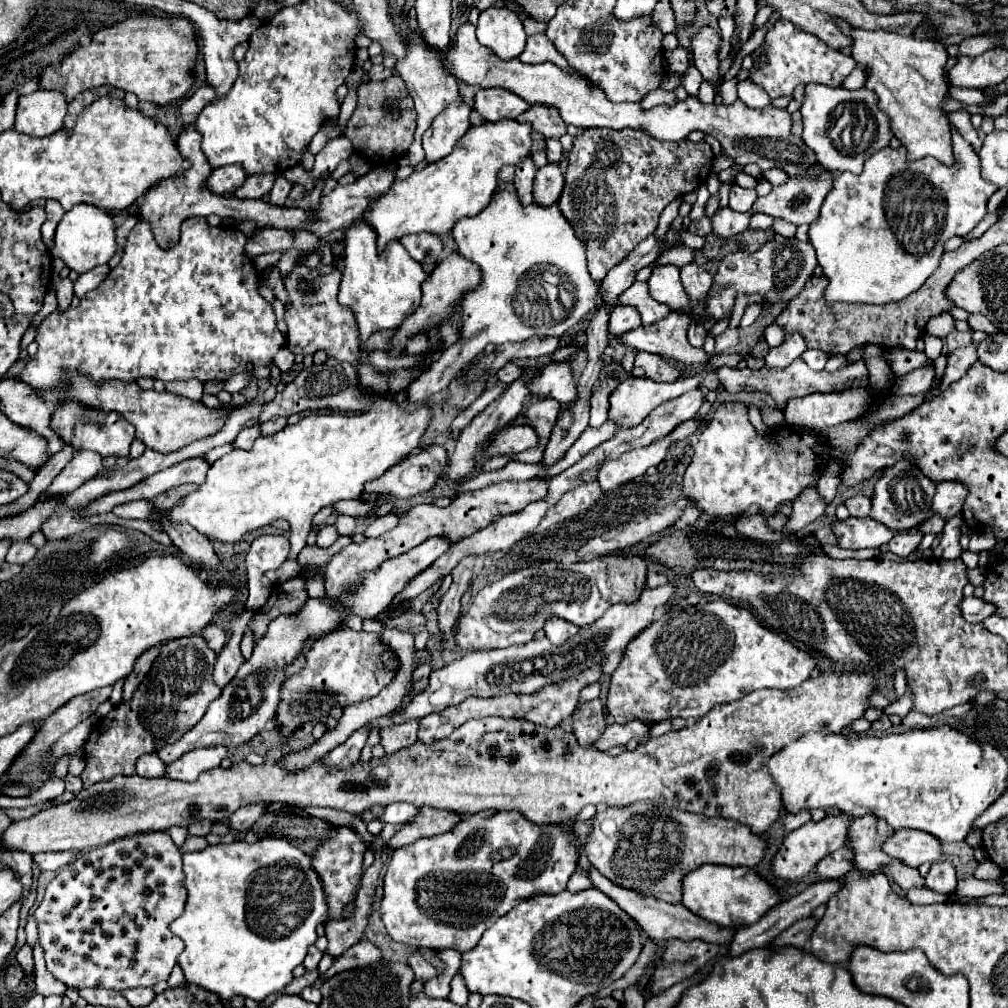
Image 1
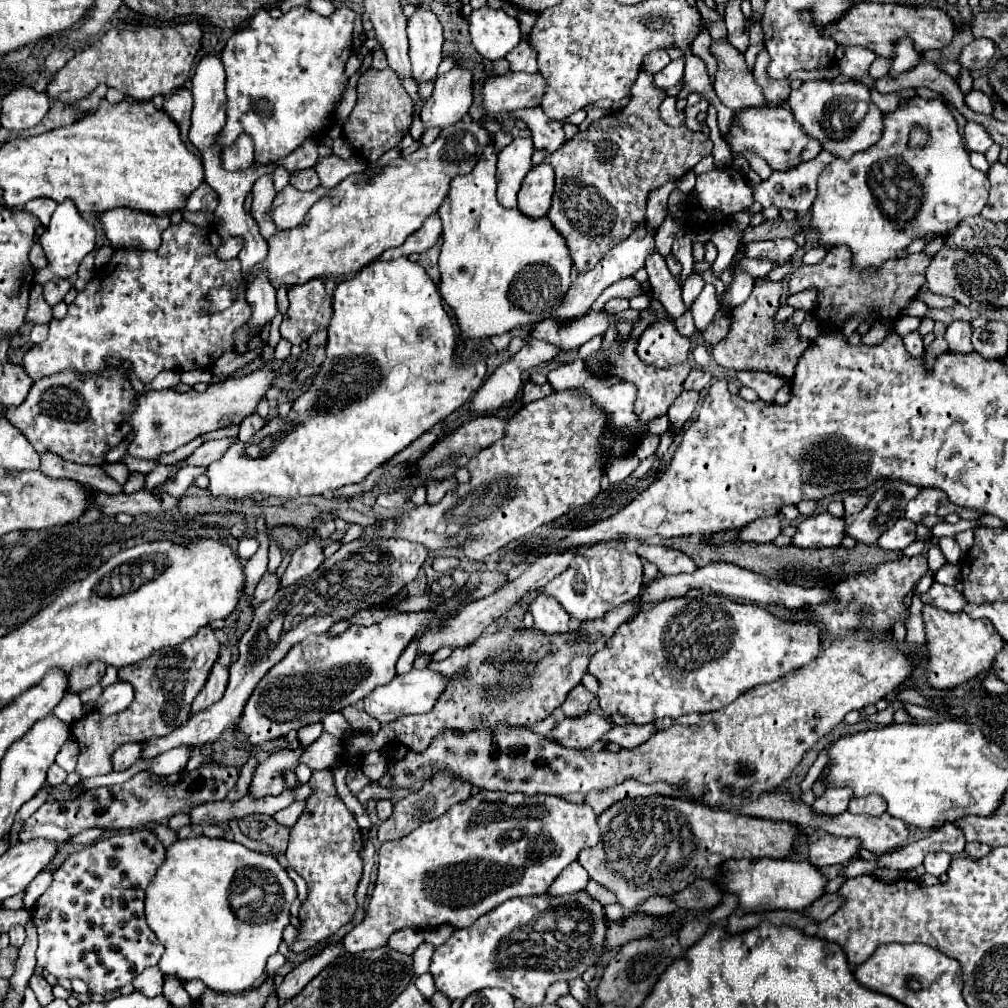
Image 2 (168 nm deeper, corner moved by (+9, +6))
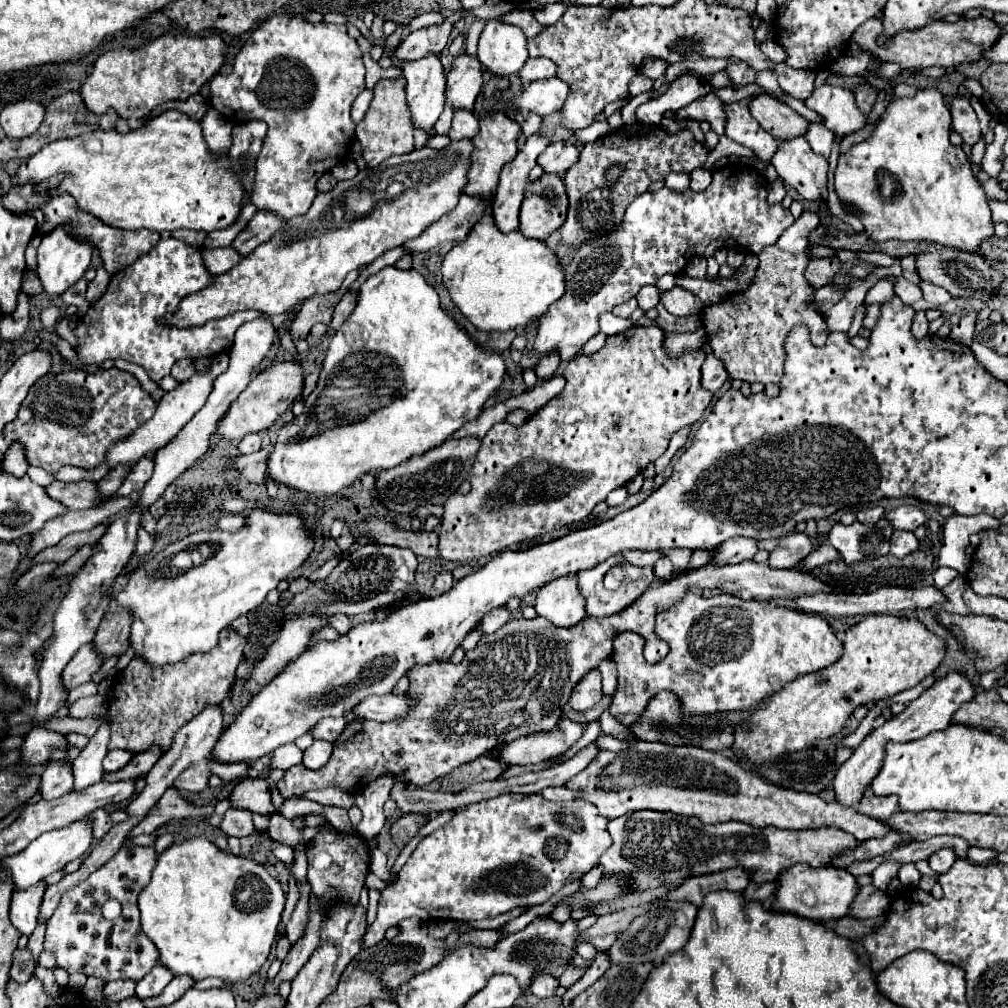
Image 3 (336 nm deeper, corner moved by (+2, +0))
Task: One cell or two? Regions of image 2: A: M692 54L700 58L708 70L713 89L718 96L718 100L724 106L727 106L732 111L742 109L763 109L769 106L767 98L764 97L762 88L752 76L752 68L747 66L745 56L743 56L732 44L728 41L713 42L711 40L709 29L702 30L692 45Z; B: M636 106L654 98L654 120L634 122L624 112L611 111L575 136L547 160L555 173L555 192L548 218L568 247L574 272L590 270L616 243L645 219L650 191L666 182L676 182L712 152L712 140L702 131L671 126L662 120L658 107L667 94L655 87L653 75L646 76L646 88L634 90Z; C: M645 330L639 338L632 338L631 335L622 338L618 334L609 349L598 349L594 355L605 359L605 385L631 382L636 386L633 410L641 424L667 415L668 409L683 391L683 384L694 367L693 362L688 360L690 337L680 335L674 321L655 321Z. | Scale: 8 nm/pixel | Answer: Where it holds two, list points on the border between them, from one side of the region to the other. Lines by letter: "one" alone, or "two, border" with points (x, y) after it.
A: two, border (712, 43), (710, 52), (717, 61), (713, 83)
B: one
C: two, border (639, 338), (635, 348), (636, 353), (652, 365), (665, 367), (687, 360)

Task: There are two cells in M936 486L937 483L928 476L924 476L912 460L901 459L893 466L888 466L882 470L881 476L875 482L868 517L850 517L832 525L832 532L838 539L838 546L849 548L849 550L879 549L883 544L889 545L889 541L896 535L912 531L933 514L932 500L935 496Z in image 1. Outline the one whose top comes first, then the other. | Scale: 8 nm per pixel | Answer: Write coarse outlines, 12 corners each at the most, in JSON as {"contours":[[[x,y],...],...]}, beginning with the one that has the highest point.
{"contours":[[[901,459],[877,478],[868,517],[912,531],[937,483]],[[850,517],[832,525],[838,546],[879,549],[904,531],[871,517]]]}

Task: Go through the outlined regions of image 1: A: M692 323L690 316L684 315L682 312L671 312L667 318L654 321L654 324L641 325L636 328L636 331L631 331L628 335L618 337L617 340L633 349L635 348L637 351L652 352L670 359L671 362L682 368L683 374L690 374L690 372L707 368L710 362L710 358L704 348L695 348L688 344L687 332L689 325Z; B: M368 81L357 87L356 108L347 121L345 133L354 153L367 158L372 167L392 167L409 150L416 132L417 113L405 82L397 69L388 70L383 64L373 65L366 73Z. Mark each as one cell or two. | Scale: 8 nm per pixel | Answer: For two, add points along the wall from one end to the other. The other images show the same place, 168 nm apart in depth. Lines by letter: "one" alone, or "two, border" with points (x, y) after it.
A: one
B: two, border (392, 70), (391, 74), (384, 79), (368, 81)

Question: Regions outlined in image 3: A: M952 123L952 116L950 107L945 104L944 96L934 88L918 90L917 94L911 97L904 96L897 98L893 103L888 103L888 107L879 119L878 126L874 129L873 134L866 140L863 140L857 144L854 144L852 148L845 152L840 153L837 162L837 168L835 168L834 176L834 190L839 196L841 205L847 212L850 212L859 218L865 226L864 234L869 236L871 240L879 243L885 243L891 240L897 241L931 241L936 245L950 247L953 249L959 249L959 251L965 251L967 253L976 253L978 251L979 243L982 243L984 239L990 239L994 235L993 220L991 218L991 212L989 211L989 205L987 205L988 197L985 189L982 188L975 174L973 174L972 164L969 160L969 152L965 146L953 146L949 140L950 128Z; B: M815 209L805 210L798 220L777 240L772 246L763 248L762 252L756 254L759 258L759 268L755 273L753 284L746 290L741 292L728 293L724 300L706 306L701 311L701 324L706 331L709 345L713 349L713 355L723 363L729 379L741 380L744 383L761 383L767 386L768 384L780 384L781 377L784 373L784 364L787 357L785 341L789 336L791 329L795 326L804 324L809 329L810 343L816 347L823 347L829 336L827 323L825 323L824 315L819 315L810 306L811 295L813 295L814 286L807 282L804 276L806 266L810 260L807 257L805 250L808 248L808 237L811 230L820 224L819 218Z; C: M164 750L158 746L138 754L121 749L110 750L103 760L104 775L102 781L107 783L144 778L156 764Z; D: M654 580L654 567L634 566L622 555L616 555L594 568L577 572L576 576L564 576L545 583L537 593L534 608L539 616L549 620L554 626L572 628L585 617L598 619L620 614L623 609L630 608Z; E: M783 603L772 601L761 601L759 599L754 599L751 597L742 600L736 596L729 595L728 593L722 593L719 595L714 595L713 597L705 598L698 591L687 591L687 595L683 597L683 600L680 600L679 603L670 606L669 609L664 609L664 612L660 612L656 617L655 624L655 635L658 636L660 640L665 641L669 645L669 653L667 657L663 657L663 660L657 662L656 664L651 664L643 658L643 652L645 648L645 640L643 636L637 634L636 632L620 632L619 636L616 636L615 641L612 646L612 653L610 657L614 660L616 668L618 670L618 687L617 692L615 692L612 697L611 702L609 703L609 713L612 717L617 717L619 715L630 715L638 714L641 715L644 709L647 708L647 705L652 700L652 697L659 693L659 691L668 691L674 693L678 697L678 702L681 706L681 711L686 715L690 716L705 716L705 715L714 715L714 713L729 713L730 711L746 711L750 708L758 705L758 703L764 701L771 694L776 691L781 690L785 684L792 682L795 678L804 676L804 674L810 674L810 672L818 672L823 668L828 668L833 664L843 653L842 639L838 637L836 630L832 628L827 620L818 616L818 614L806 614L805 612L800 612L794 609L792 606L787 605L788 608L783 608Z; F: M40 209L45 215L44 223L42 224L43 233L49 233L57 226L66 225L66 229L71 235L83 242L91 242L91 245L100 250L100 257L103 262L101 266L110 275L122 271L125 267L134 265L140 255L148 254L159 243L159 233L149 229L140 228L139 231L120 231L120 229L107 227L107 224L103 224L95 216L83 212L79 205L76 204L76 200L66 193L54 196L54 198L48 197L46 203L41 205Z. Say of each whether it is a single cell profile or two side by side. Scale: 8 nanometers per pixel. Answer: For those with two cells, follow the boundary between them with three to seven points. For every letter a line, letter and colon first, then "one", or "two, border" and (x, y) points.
A: one
B: two, border (774, 245), (790, 252), (804, 251)
C: two, border (133, 754), (123, 767), (116, 771), (104, 773)
D: two, border (575, 576), (578, 592), (585, 602), (584, 614), (586, 616)
E: one
F: one

